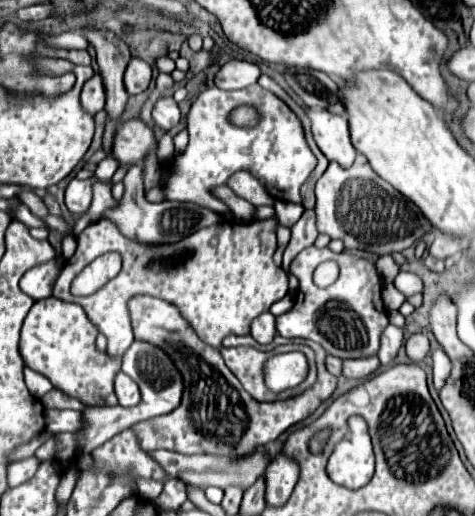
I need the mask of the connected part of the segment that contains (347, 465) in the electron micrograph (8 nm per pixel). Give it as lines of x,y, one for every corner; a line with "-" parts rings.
351,416
349,430
335,446
327,462
329,478
373,478
375,454
367,422
361,416

